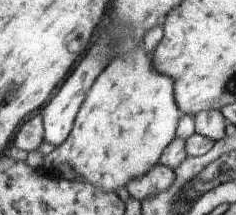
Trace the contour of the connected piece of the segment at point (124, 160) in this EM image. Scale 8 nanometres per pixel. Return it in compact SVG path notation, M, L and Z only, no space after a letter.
M135 47L125 55L117 57L95 81L93 89L87 93L87 100L79 111L71 136L57 151L47 155L47 165L66 163L83 179L107 193L117 193L127 187L137 177L147 175L162 162L163 153L170 148L177 135L177 125L182 117L182 111L175 99L175 81L153 67L151 52L145 47Z

